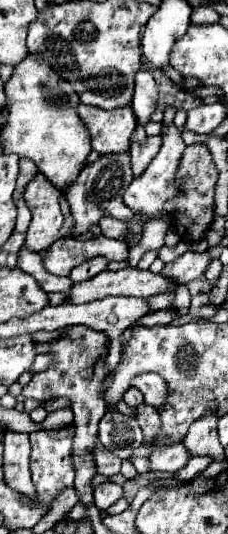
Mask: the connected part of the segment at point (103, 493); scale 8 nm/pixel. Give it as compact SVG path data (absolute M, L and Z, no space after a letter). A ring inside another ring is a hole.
M101 483L95 489L95 505L105 511L109 509L113 503L117 503L123 497L123 489L117 483Z

